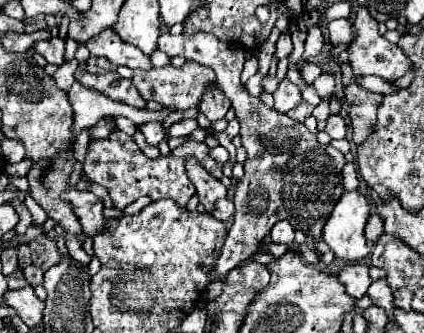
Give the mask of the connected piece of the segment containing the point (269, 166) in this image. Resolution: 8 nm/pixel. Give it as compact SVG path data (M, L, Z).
M164 31L160 35L160 39L158 39L158 49L168 53L170 57L184 55L186 59L198 61L202 65L210 65L216 71L218 87L224 91L224 95L234 105L236 119L240 123L242 147L248 153L248 157L244 161L244 177L236 183L234 221L232 221L232 227L230 227L228 237L224 241L220 257L213 265L213 270L209 275L210 280L213 282L222 279L230 270L237 267L241 261L246 261L250 255L254 255L258 251L260 239L264 239L270 233L270 229L272 229L272 225L276 221L288 219L290 223L296 225L296 229L302 229L308 237L320 239L322 237L322 225L326 223L326 217L330 215L330 211L338 203L340 195L344 193L344 187L342 187L342 167L346 163L344 155L338 153L338 149L334 149L332 145L318 143L316 135L310 133L304 127L304 123L298 123L298 121L286 117L284 113L278 113L278 111L266 107L258 97L252 97L246 91L244 83L240 81L242 67L244 67L244 51L240 47L234 47L230 43L222 43L222 41L218 41L218 37L214 37L210 33L194 33L192 37L188 37L188 35L170 35L168 31Z

